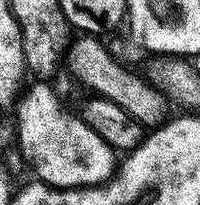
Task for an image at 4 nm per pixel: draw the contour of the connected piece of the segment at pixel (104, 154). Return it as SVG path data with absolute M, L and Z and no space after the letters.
M33 83L20 94L17 107L17 145L33 168L32 176L54 189L82 189L88 185L104 185L115 172L115 150L108 145L76 112L65 113L65 105L57 98L49 83Z

